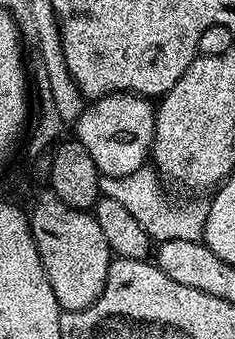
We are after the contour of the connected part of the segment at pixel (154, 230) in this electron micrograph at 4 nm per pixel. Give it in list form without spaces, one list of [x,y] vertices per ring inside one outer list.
[[[149,165],[127,176],[102,176],[102,196],[116,199],[138,220],[148,236],[157,243],[171,239],[198,241],[204,236],[208,204],[173,203],[166,195],[160,174]]]

